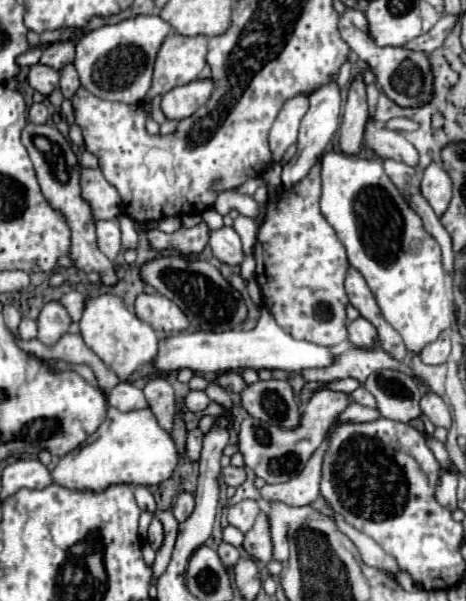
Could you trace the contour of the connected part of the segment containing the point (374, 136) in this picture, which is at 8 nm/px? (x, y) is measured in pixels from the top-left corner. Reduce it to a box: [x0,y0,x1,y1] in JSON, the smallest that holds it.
[366,122,418,166]

